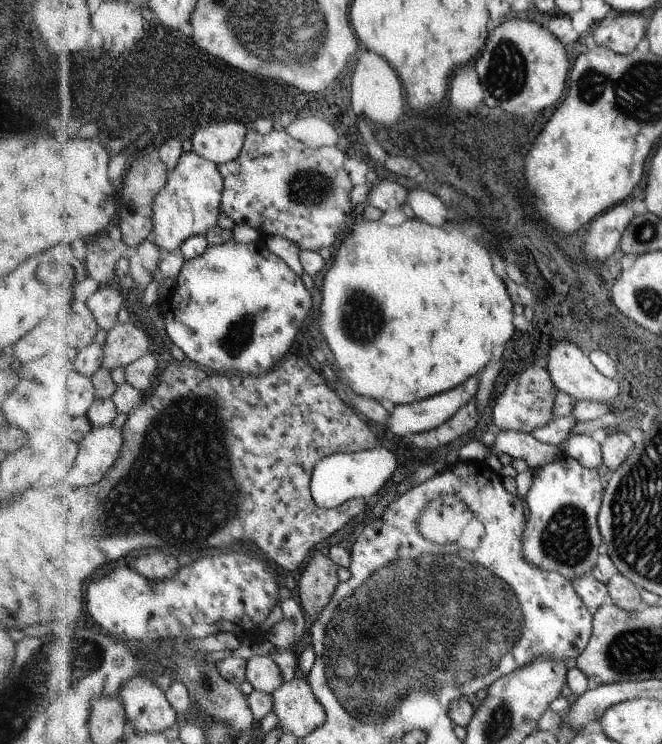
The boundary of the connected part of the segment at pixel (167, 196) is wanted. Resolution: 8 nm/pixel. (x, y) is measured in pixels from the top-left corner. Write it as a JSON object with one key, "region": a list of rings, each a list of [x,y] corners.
{"region":[[[196,150],[186,151],[181,163],[170,172],[167,188],[155,202],[154,239],[162,251],[182,251],[183,244],[196,235],[206,235],[218,224],[223,212],[225,178],[219,164]]]}

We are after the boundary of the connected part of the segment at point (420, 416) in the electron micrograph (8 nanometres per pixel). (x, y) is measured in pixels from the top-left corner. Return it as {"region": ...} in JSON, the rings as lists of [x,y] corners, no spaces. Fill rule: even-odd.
{"region":[[[470,378],[468,382],[464,382],[464,386],[444,392],[442,398],[432,396],[426,402],[396,406],[396,410],[392,410],[387,418],[388,428],[402,438],[436,428],[452,418],[459,408],[476,395],[477,389],[476,378]]]}

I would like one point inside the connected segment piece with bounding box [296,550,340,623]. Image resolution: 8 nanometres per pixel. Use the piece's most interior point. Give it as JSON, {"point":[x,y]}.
{"point":[319,581]}

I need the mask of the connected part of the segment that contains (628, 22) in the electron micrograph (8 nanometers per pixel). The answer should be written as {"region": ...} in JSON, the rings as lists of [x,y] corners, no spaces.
{"region":[[[612,12],[601,22],[595,24],[592,34],[600,46],[620,54],[630,54],[638,42],[644,38],[646,16],[642,13]]]}

